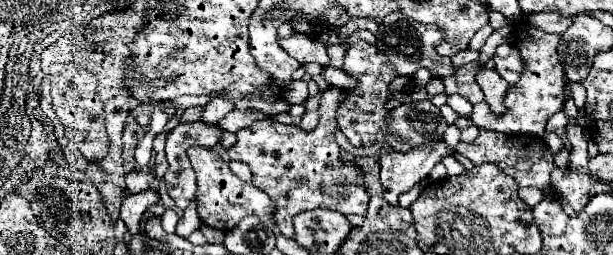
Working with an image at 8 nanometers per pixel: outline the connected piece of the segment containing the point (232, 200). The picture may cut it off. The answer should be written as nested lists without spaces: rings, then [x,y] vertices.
[[[188,149],[188,157],[190,157],[190,163],[192,163],[192,167],[196,171],[196,179],[198,179],[196,199],[198,199],[200,219],[204,219],[202,223],[206,223],[214,229],[220,229],[220,231],[230,231],[246,215],[254,215],[260,219],[272,217],[274,205],[272,205],[270,197],[266,193],[262,193],[258,187],[254,187],[252,183],[240,181],[228,169],[228,163],[218,153],[214,153],[212,149]]]

